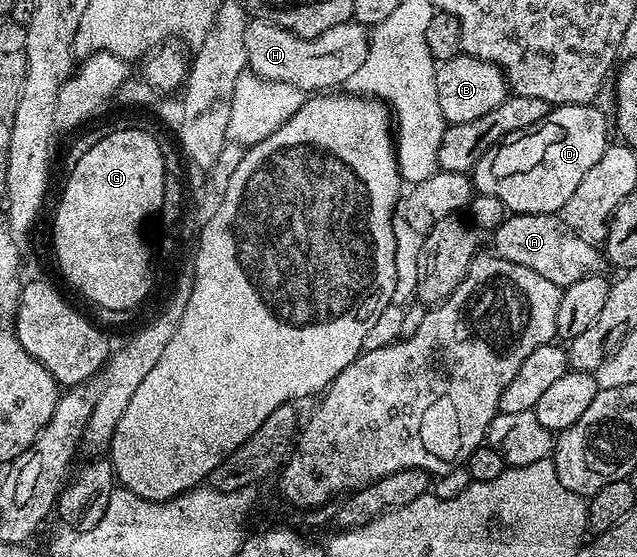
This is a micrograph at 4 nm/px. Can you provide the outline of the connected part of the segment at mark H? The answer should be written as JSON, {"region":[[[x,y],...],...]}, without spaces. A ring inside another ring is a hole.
{"region":[[[250,18],[246,21],[246,33],[244,34],[244,46],[246,47],[246,55],[248,57],[248,68],[249,71],[255,72],[255,74],[261,78],[261,80],[271,80],[272,82],[292,82],[298,89],[307,94],[317,93],[319,90],[334,90],[334,88],[339,84],[339,86],[345,85],[346,80],[348,80],[352,74],[356,73],[356,70],[359,70],[360,66],[363,65],[365,58],[368,56],[369,44],[370,44],[370,35],[367,25],[360,24],[357,22],[347,22],[341,24],[340,26],[332,26],[332,30],[328,30],[324,34],[320,34],[314,40],[309,40],[303,36],[297,36],[292,34],[288,30],[284,30],[280,26],[276,26],[272,22],[267,20],[259,20],[257,18]]]}

